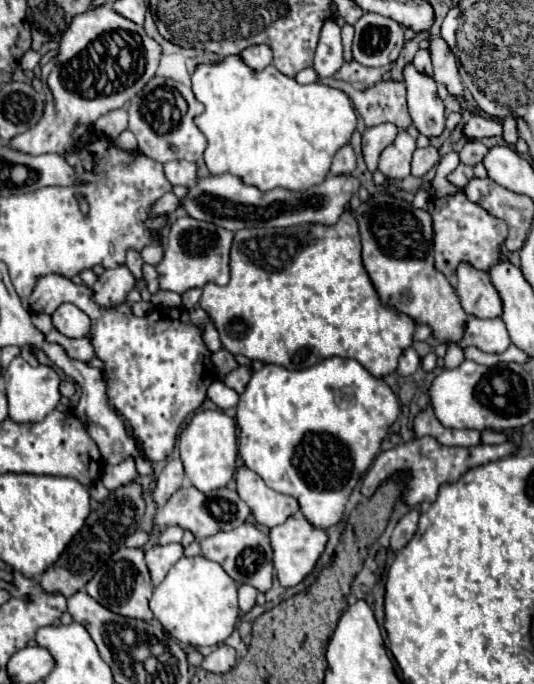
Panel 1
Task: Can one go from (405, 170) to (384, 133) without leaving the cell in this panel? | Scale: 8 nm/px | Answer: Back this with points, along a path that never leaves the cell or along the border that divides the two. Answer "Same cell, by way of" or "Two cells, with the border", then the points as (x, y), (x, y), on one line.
Two cells, with the border (378, 171), (377, 164), (381, 152), (395, 141), (400, 130)

